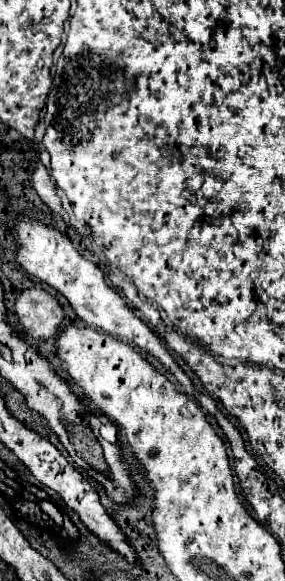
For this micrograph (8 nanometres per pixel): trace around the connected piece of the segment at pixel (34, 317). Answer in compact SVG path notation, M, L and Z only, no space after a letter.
M28 288L16 300L16 316L28 338L52 338L64 320L62 306L42 288Z

